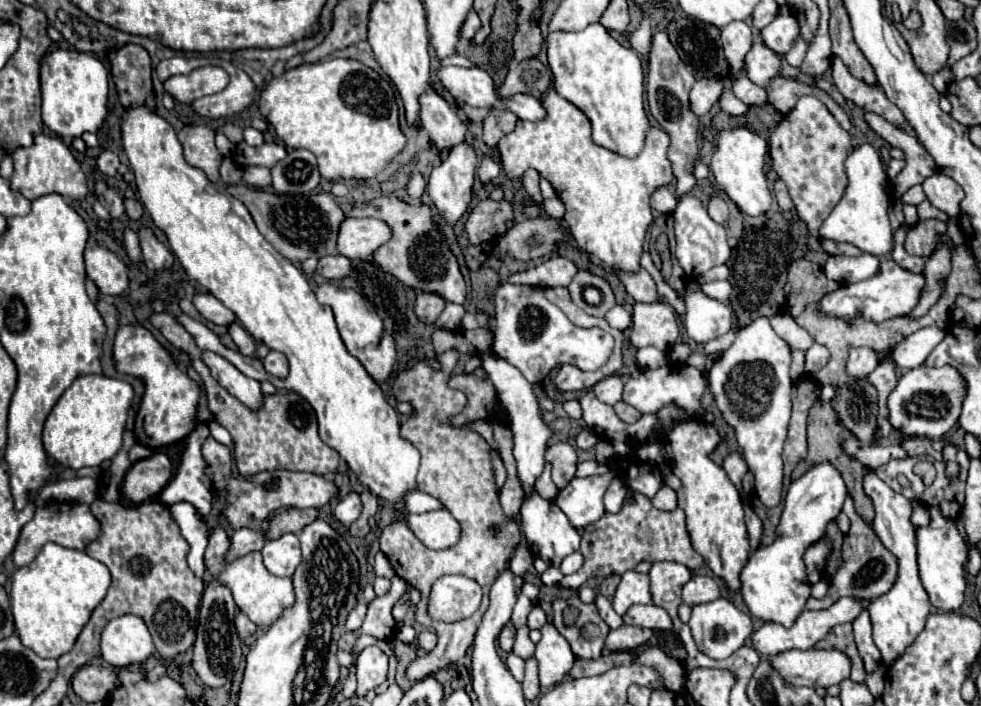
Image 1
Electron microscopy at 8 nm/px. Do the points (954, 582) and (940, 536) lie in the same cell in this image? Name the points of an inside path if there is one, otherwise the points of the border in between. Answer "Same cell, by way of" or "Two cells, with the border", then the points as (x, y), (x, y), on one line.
Same cell, by way of (936, 560)

